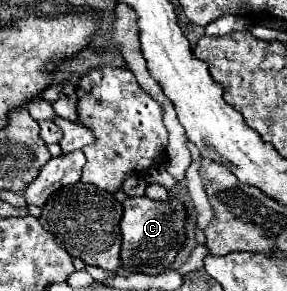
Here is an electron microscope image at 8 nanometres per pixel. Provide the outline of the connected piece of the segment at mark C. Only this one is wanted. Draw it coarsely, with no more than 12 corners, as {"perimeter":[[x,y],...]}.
{"perimeter":[[127,197],[123,271],[159,275],[185,243],[187,209]]}

